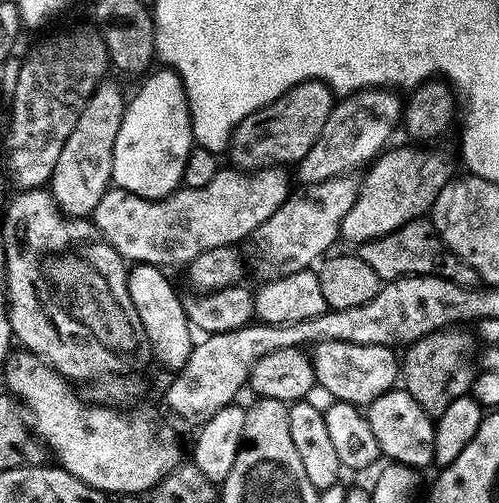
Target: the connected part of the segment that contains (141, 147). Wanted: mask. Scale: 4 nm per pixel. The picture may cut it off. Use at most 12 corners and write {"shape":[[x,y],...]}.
{"shape":[[151,70],[129,96],[113,186],[179,190],[195,146],[182,78]]}

